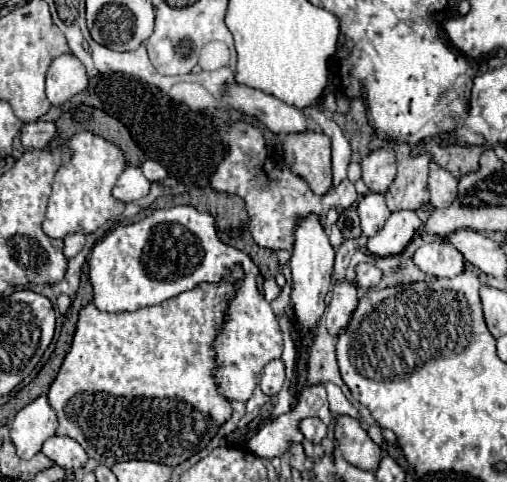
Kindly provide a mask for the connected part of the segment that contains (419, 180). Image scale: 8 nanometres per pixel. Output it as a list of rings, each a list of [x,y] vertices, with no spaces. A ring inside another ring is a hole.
[[[402,145],[398,147],[396,160],[397,177],[391,183],[389,191],[385,193],[389,211],[401,209],[419,209],[421,205],[429,203],[429,163],[433,159],[431,151],[417,153],[413,159],[403,159]]]

